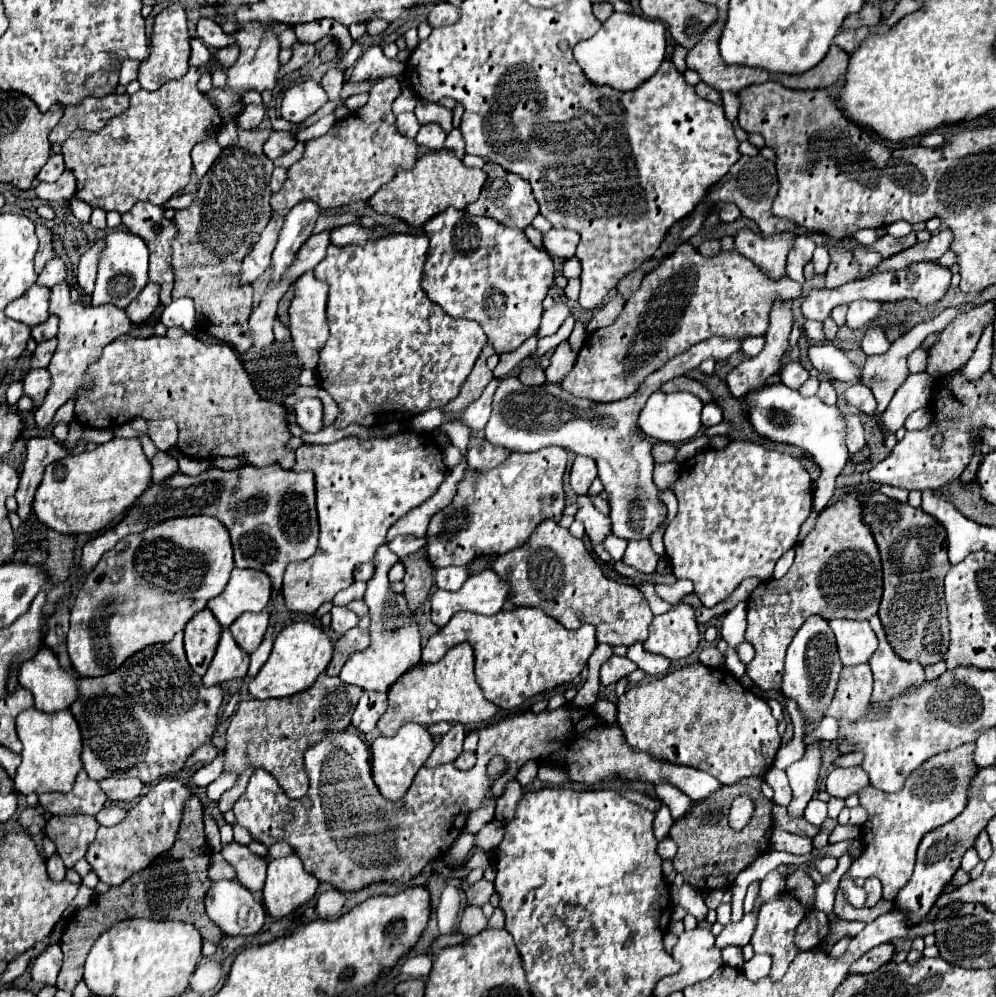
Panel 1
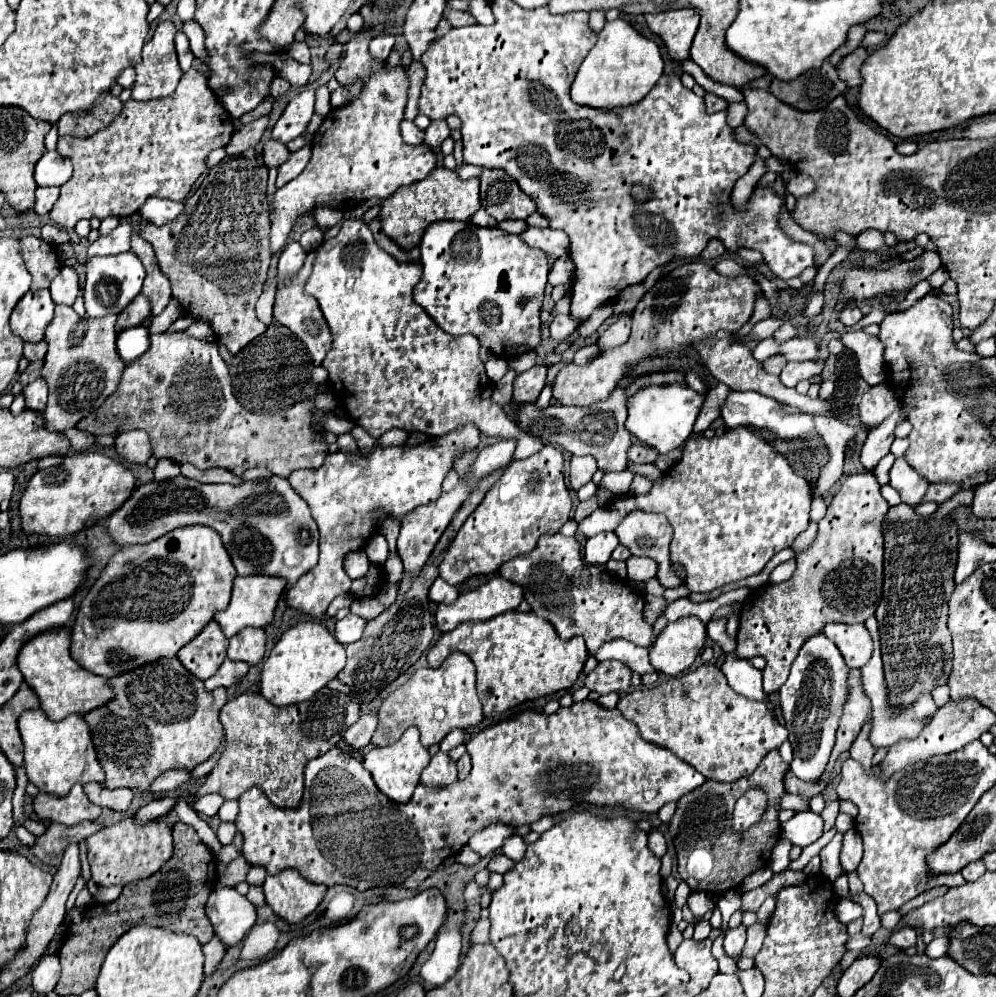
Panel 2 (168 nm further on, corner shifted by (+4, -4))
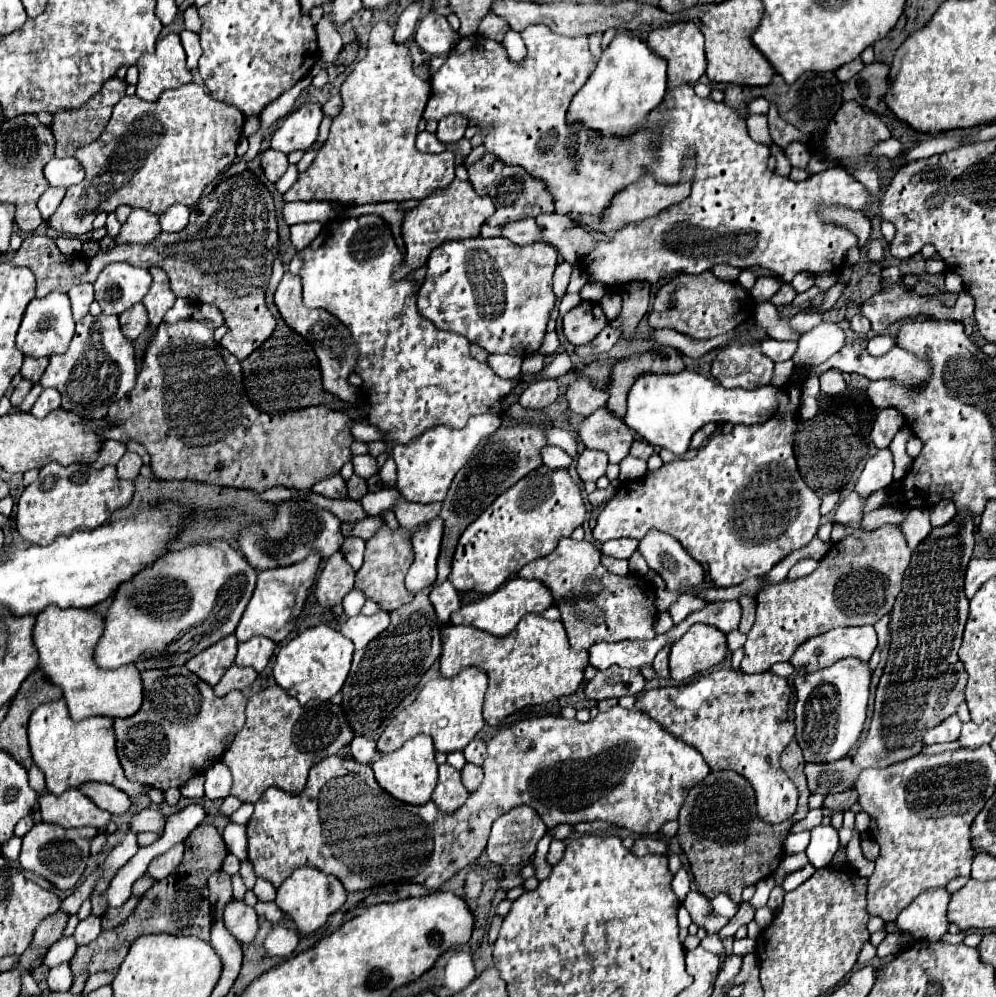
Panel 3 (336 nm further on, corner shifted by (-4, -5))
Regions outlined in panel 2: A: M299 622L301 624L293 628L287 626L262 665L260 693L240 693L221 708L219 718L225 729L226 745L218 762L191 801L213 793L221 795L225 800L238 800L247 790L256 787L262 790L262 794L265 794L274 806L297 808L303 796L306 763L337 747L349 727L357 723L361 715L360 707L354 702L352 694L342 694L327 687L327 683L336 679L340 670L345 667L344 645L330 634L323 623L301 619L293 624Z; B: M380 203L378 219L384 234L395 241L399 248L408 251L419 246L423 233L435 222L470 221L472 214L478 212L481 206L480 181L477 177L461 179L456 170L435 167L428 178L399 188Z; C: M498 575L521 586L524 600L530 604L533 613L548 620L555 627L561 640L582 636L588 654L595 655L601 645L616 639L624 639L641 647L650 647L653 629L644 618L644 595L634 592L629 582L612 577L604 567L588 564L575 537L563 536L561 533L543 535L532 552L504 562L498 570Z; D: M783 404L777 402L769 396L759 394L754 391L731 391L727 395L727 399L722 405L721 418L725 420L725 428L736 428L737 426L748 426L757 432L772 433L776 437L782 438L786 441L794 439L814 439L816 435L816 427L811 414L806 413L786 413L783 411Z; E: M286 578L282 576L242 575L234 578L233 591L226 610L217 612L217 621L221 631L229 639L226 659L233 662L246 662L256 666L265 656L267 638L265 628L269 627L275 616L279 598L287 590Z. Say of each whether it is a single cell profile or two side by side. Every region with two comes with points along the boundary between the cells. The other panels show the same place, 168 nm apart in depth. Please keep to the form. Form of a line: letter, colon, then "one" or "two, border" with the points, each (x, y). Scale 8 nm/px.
A: two, border (326, 686), (321, 687), (308, 699), (284, 706), (275, 705), (259, 693)
B: one
C: one
D: one
E: two, border (263, 629), (252, 626), (243, 627), (229, 639)

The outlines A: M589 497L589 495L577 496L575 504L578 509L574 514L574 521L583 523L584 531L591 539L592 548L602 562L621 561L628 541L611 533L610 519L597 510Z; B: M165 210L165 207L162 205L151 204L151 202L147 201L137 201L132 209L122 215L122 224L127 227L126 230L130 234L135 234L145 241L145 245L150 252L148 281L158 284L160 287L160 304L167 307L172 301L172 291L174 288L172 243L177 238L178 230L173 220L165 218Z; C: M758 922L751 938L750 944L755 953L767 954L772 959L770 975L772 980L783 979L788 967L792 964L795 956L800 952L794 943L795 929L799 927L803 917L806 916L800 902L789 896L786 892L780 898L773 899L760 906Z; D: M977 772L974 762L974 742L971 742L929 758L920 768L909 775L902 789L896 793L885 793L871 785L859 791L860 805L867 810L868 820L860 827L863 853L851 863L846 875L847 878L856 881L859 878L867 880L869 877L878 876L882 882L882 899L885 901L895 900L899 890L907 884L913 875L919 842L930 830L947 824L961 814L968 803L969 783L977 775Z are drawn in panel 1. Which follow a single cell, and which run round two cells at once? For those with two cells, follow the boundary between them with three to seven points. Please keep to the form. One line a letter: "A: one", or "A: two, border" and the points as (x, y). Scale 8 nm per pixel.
A: two, border (610, 532), (603, 539), (602, 545), (611, 559)
B: one
C: one
D: one

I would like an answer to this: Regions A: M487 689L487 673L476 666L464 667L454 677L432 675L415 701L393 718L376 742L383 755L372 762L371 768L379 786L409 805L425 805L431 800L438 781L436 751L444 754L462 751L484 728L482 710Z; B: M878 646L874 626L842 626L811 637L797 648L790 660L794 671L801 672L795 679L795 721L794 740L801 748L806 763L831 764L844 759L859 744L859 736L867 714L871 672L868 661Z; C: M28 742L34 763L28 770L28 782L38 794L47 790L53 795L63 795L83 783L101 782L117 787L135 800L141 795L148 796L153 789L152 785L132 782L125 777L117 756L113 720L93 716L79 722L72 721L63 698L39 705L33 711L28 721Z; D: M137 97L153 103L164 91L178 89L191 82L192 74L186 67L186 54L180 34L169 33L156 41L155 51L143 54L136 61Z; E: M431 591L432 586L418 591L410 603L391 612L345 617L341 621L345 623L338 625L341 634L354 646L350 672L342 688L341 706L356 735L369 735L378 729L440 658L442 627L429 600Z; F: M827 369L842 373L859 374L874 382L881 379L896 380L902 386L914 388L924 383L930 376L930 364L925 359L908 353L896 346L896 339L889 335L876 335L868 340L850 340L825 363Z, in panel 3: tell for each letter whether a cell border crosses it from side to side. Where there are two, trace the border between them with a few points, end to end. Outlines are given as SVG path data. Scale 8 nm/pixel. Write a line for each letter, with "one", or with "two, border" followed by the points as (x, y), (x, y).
A: two, border (436, 750), (431, 738), (426, 733), (420, 732), (409, 738), (399, 748), (383, 754)
B: two, border (867, 663), (862, 662), (855, 656), (845, 656), (826, 666), (801, 674)
C: two, border (33, 764), (43, 774), (46, 789)
D: one
E: two, border (389, 612), (388, 625), (366, 647), (354, 650)
F: two, border (865, 341), (866, 350), (873, 356), (882, 356), (895, 346)

